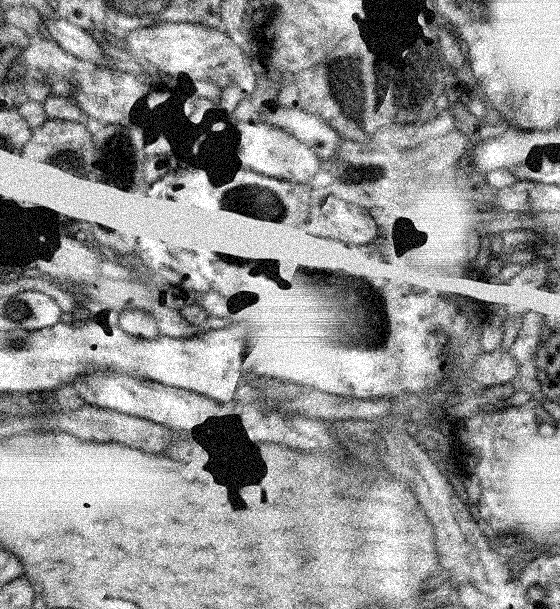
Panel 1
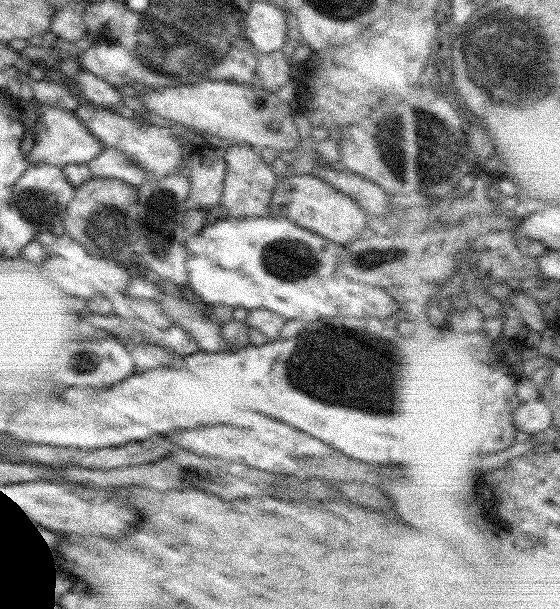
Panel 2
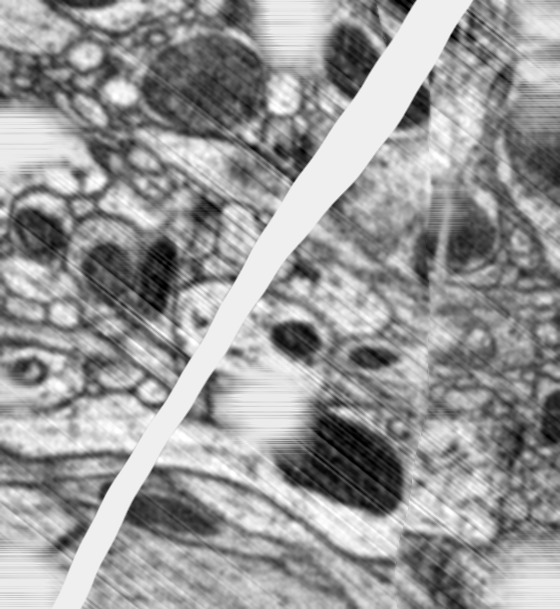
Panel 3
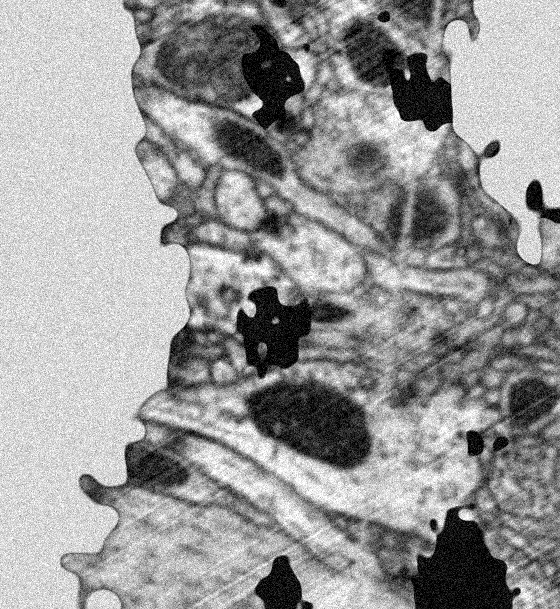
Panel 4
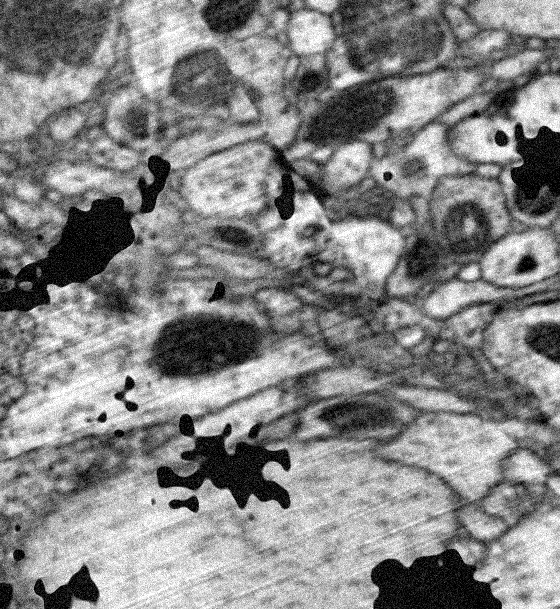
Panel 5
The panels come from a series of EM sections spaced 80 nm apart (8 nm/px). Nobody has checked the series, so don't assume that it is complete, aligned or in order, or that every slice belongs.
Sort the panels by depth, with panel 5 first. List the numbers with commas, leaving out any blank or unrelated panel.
5, 4, 3, 2, 1

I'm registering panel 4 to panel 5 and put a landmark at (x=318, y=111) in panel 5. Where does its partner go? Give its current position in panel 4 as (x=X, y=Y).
(x=275, y=150)

